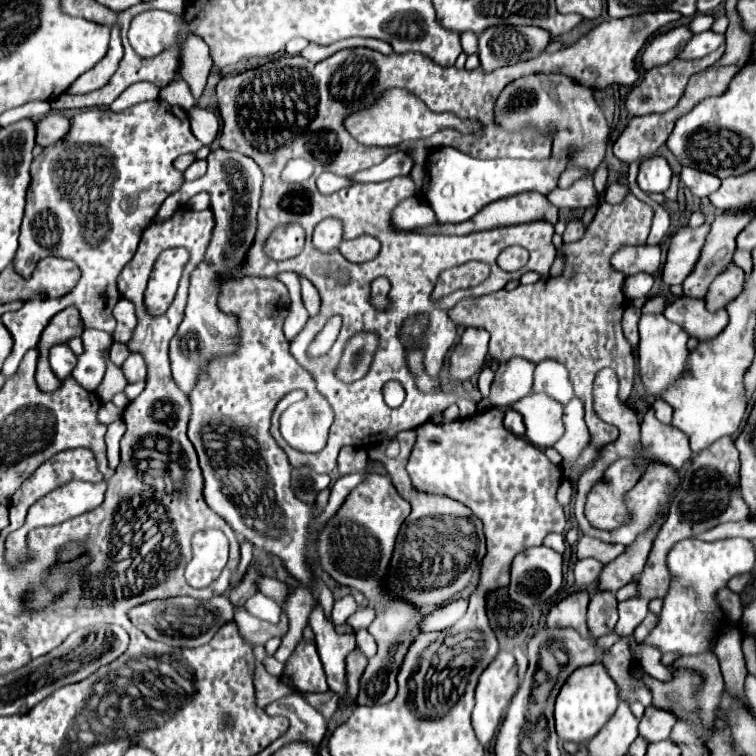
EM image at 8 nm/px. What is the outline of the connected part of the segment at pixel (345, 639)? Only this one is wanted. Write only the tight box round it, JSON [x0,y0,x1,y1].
[308,603,356,705]

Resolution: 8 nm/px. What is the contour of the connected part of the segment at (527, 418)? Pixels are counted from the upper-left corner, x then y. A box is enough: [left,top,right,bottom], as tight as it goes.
[512,393,564,449]

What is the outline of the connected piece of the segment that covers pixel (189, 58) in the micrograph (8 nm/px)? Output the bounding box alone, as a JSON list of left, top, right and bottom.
[178,35,212,99]

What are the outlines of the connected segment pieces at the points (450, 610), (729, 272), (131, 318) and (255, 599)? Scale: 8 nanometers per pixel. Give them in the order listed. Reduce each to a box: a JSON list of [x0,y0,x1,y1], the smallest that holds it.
[[422,599,468,631],[706,265,744,311],[114,299,138,343],[246,591,282,625]]

